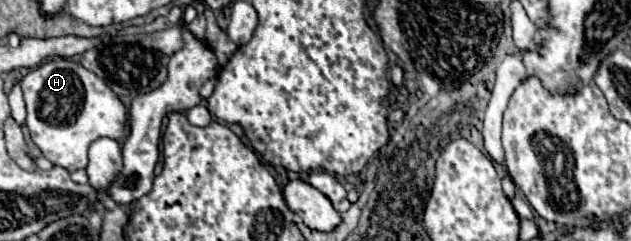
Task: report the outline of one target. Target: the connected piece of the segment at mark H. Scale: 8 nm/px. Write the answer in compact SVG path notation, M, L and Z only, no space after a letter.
M53 58L33 68L23 80L21 90L27 104L27 122L31 140L51 164L69 172L87 166L87 148L101 136L119 140L125 130L127 110L121 100L79 62L69 58Z

